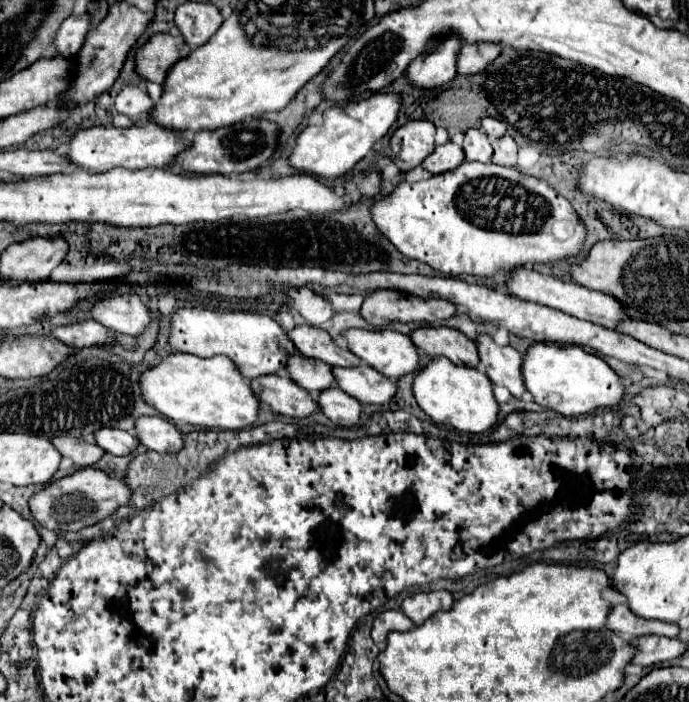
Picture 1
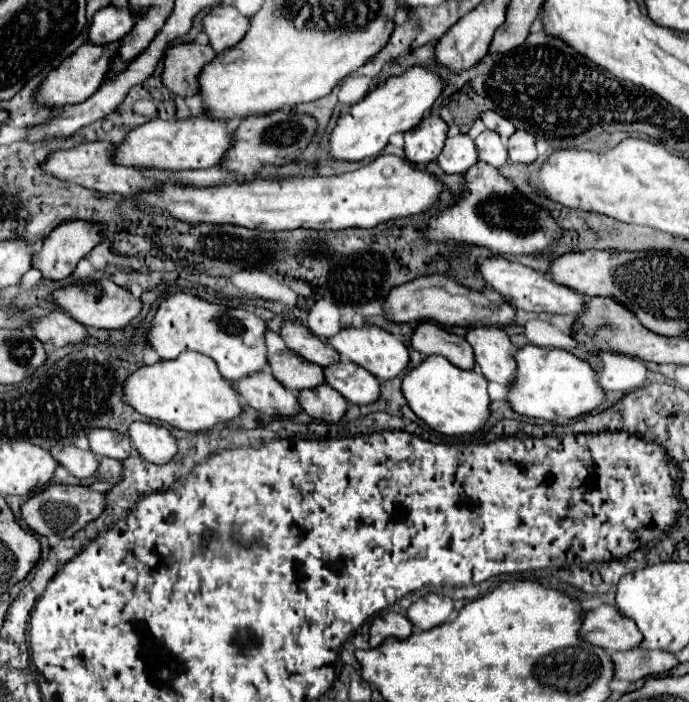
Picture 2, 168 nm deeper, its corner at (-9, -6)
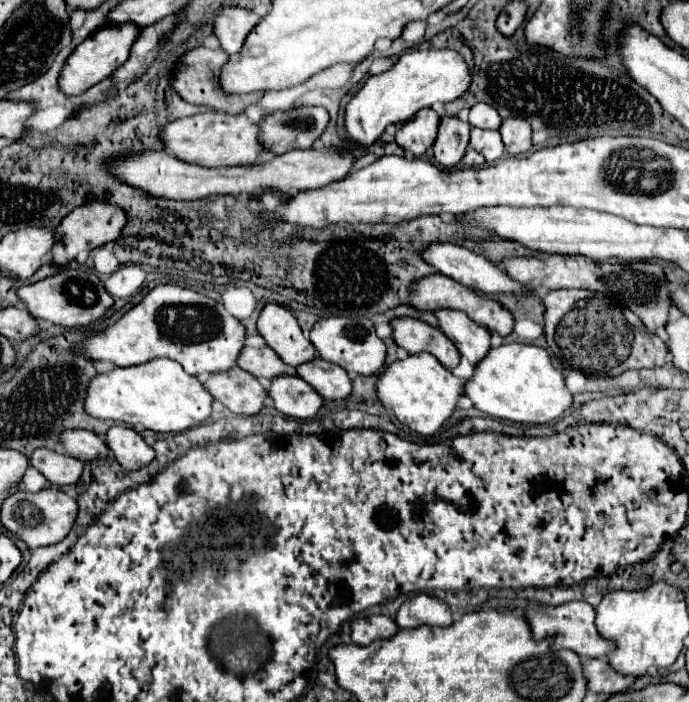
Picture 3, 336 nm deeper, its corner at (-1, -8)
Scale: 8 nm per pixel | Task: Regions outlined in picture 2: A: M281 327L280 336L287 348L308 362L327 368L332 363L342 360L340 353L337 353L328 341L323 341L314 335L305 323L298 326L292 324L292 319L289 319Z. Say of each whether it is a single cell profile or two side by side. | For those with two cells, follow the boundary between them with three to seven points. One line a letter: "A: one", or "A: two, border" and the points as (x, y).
A: one

